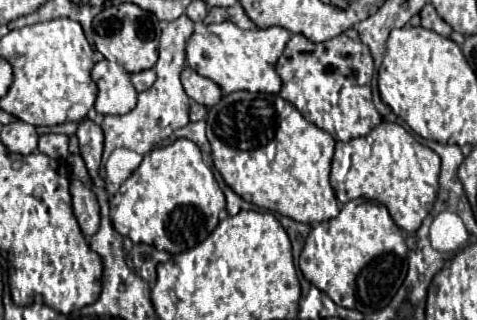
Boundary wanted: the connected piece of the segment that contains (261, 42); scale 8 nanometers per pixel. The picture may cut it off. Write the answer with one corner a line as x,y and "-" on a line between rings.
223,21
197,29
187,43
187,63
199,75
215,81
223,93
233,91
261,91
277,95
281,91
281,77
275,71
275,63
281,57
291,33
283,27
267,29
239,29
237,25

